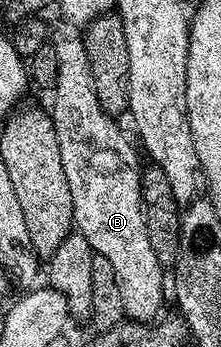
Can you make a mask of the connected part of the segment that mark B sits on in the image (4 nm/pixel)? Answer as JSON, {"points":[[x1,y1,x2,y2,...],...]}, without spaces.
{"points":[[68,24,61,26,51,36,59,73,51,91,49,115,71,191,73,224,76,233,91,244,94,255,110,262,123,295,126,319,150,323,162,313,165,294,167,298,167,274,161,271,162,259,155,256,155,248,147,240,141,163,116,121,99,104,82,35]]}

